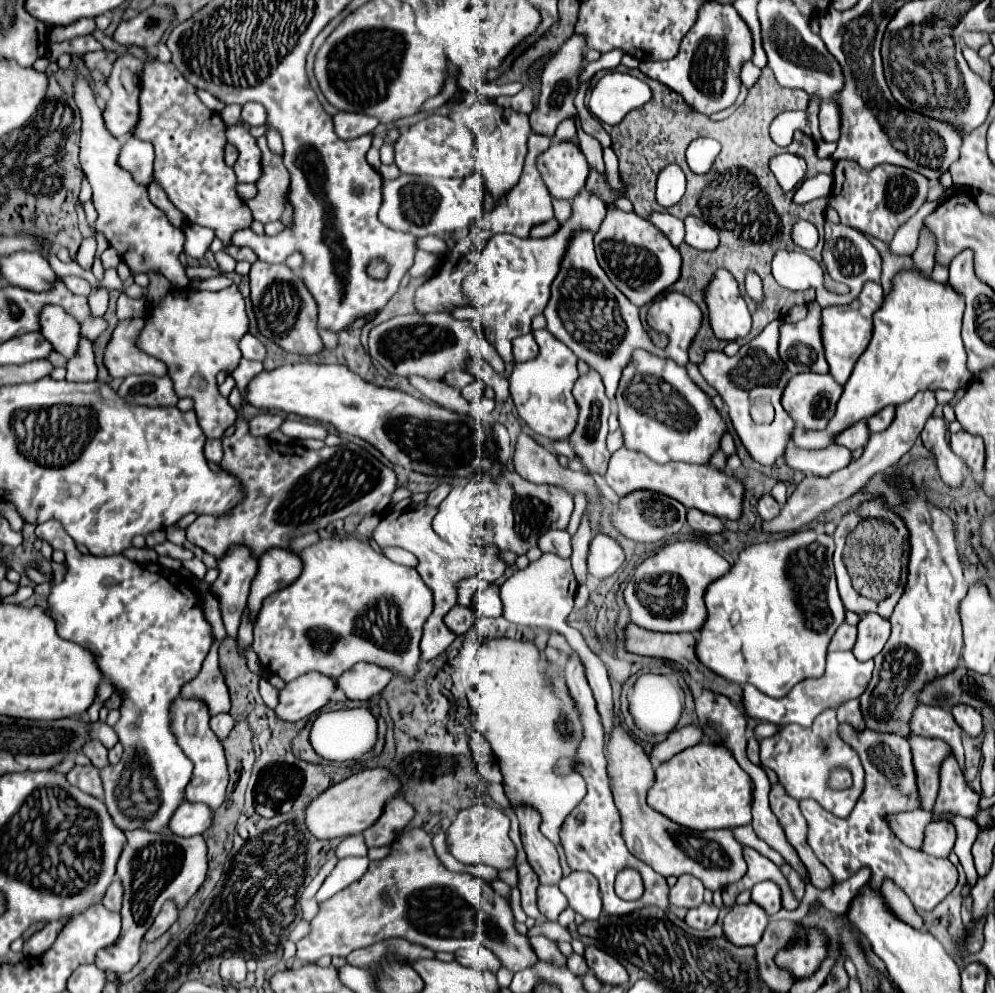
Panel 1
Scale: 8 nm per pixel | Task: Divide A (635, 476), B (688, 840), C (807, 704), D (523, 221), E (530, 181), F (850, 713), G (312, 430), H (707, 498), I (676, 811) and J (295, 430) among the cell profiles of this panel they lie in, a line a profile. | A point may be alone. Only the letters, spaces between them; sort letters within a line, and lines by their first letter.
A H
B
C
D E
F
G J
I

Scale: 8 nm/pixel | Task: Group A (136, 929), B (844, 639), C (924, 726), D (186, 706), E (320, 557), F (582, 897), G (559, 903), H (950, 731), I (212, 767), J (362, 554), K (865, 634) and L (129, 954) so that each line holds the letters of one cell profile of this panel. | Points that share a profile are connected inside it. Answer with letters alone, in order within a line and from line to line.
A L
B
C H
D I
E J
F
G
K

